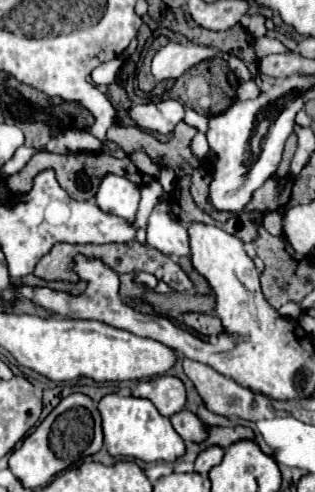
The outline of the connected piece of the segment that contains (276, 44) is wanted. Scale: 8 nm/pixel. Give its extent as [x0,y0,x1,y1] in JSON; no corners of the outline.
[255,37,291,55]

